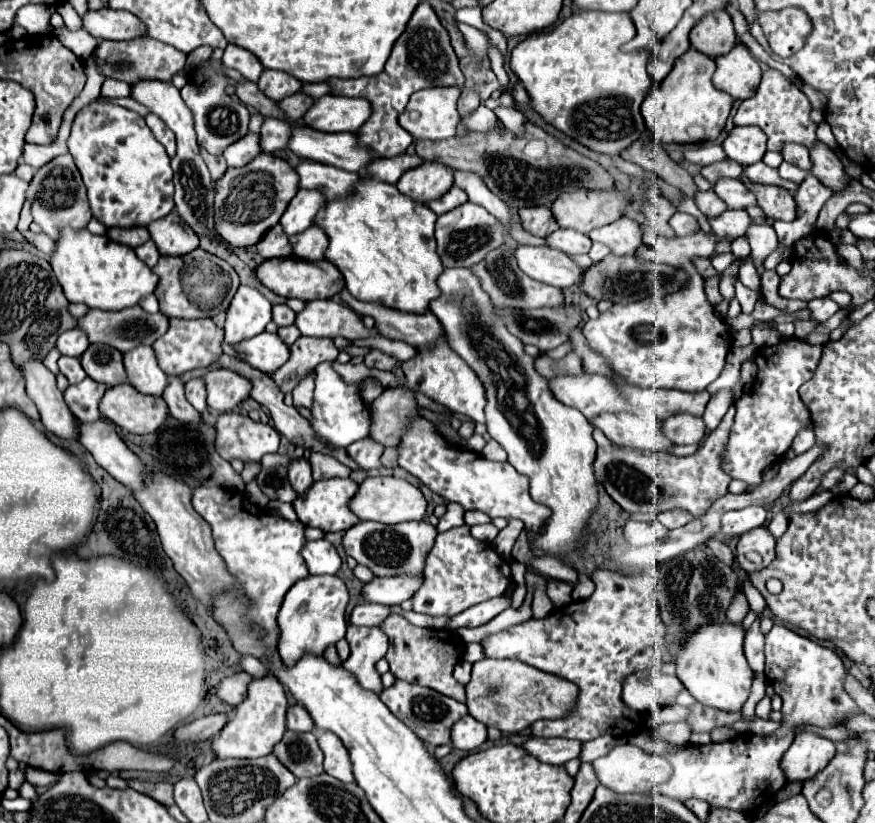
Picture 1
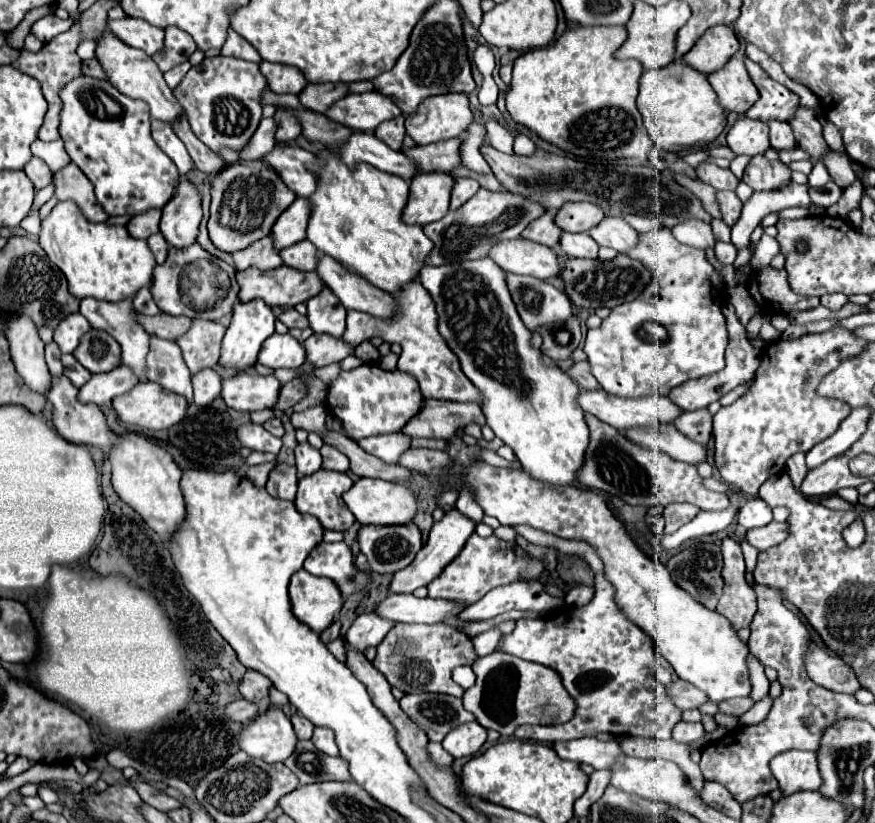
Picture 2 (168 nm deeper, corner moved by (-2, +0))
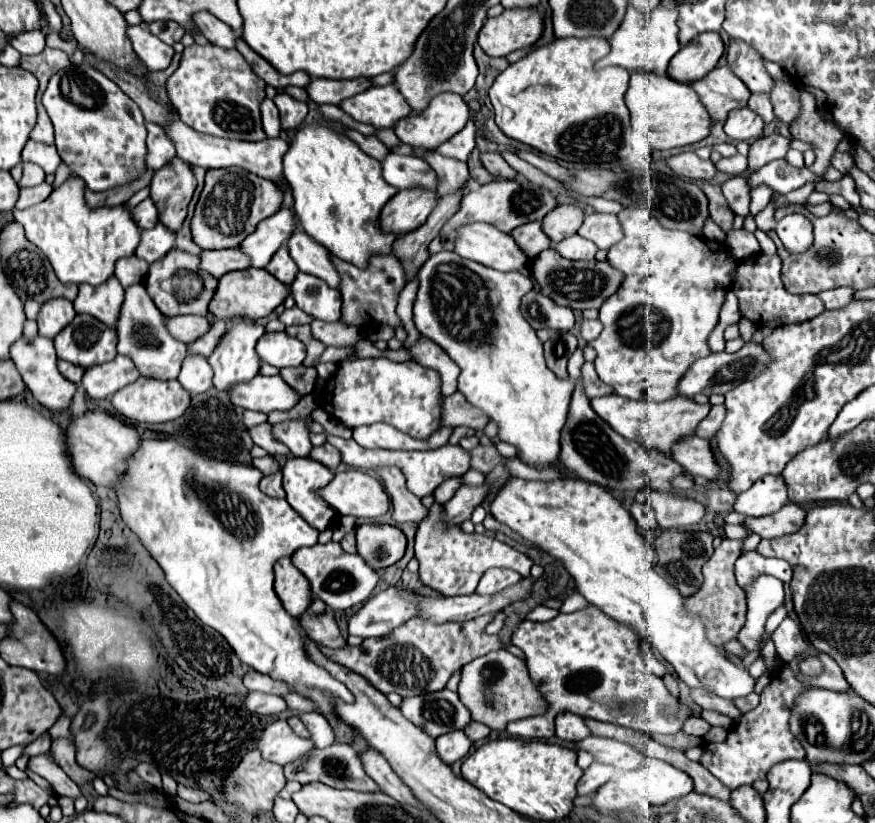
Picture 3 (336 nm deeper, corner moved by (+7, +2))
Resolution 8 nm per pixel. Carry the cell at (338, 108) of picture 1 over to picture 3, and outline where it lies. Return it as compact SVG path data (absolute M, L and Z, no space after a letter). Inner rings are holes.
M373 86L351 100L343 100L341 108L357 122L375 128L393 128L397 120L407 118L413 110L403 94L393 86Z

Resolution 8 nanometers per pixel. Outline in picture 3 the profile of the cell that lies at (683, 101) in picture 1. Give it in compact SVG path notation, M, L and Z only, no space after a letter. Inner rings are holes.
M633 72L625 102L631 112L631 124L643 128L655 150L681 148L709 136L711 116L689 84L679 84L669 76L651 76L651 72Z

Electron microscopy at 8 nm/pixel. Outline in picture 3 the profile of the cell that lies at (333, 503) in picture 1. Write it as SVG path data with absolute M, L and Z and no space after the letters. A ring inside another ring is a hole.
M291 456L281 468L281 474L291 508L313 528L325 530L335 518L335 510L319 496L317 490L331 480L333 472L313 458Z

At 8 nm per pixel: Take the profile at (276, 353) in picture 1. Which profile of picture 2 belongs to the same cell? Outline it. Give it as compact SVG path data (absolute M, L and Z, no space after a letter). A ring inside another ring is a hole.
M272 334L262 342L258 362L276 368L298 368L304 364L304 348L290 334Z

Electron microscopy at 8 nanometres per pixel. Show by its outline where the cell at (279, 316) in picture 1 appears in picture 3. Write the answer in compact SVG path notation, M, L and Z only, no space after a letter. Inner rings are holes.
M297 306L285 310L285 312L279 316L279 320L281 320L285 326L293 326L293 324L311 324L311 322L313 322L313 318L307 316L307 314L305 314L301 308L297 308Z

